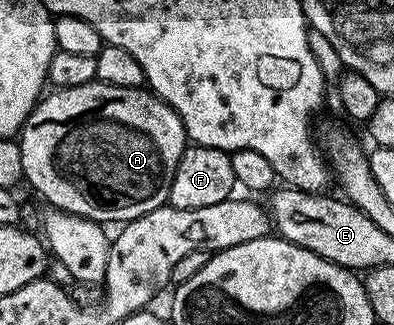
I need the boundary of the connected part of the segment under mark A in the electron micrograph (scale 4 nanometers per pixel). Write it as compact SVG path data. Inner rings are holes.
M96 80L79 88L57 88L49 93L33 107L21 127L19 145L24 181L29 181L50 207L100 224L124 224L168 203L169 187L187 139L185 125L167 103L148 88L119 88Z

